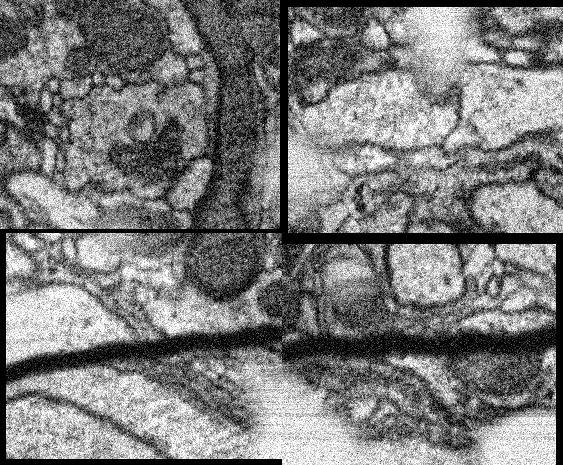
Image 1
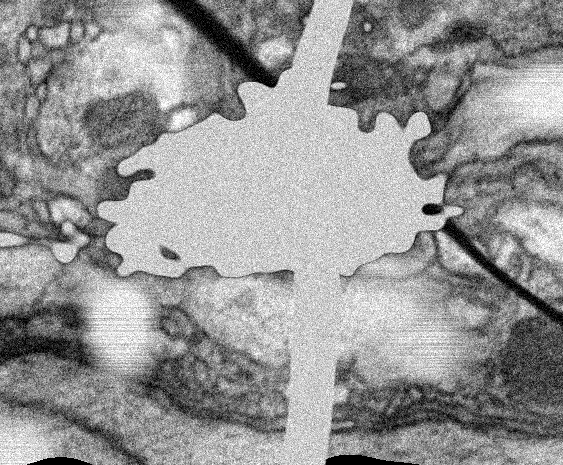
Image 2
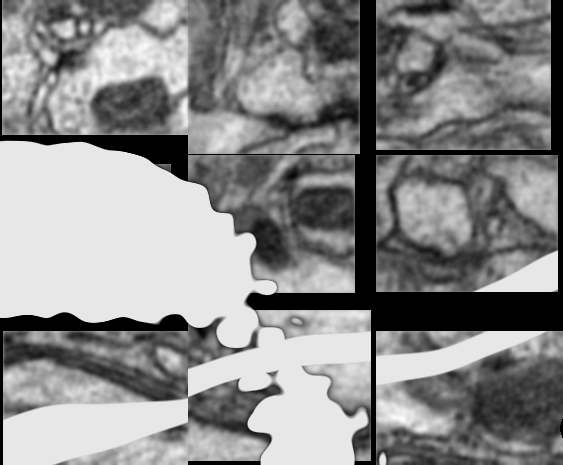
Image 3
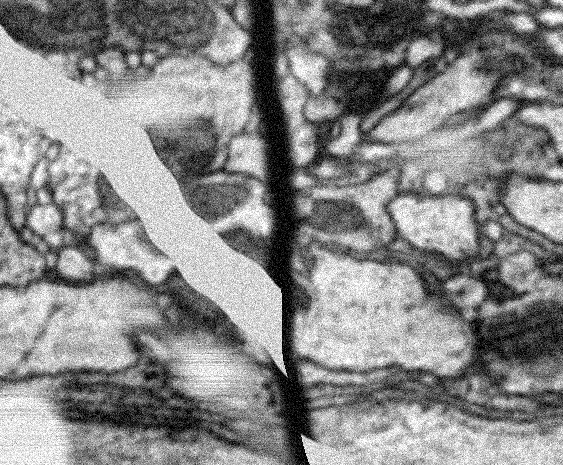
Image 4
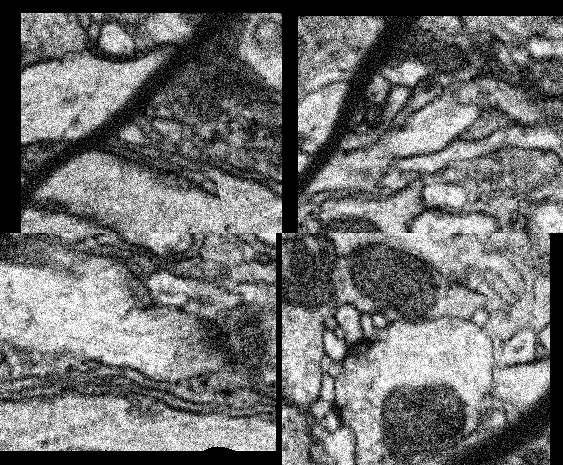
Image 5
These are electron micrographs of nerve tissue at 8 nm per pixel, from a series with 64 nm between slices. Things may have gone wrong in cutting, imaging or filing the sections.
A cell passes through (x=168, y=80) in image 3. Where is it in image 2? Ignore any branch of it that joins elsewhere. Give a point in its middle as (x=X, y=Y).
(x=113, y=96)

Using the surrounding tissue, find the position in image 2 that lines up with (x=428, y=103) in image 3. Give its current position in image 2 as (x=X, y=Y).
(x=445, y=145)

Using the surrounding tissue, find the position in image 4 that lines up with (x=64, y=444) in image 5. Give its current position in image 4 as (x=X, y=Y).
(x=352, y=450)

